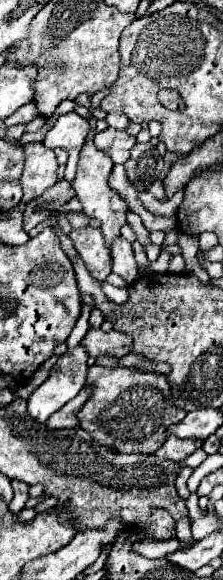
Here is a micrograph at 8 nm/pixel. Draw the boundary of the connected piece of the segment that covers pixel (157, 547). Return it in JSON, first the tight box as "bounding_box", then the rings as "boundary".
{"bounding_box":[134,538,182,558],"boundary":[[[172,538],[166,542],[136,542],[134,544],[134,552],[144,554],[148,558],[164,558],[180,548],[182,548],[182,542],[178,538]]]}

